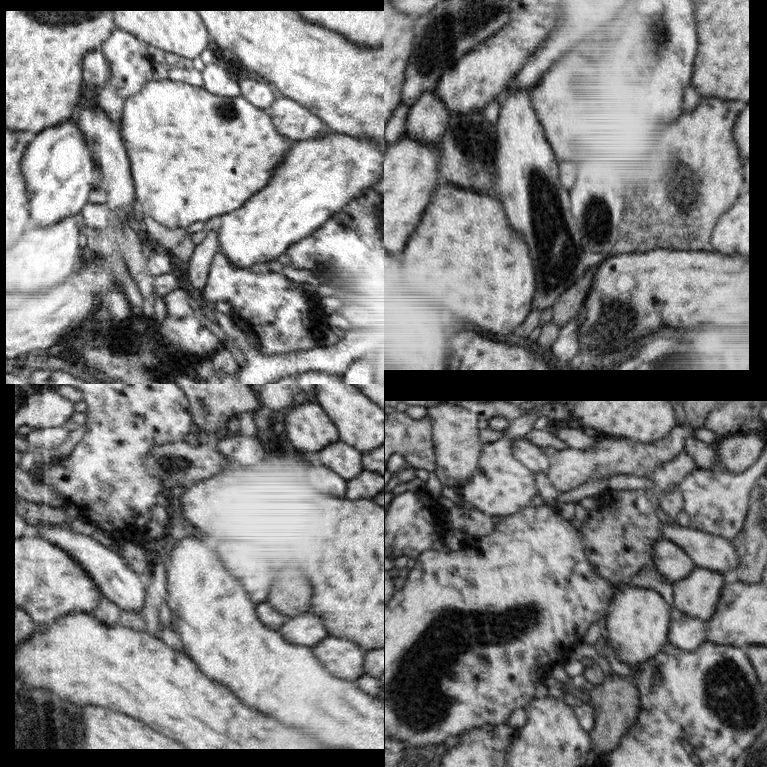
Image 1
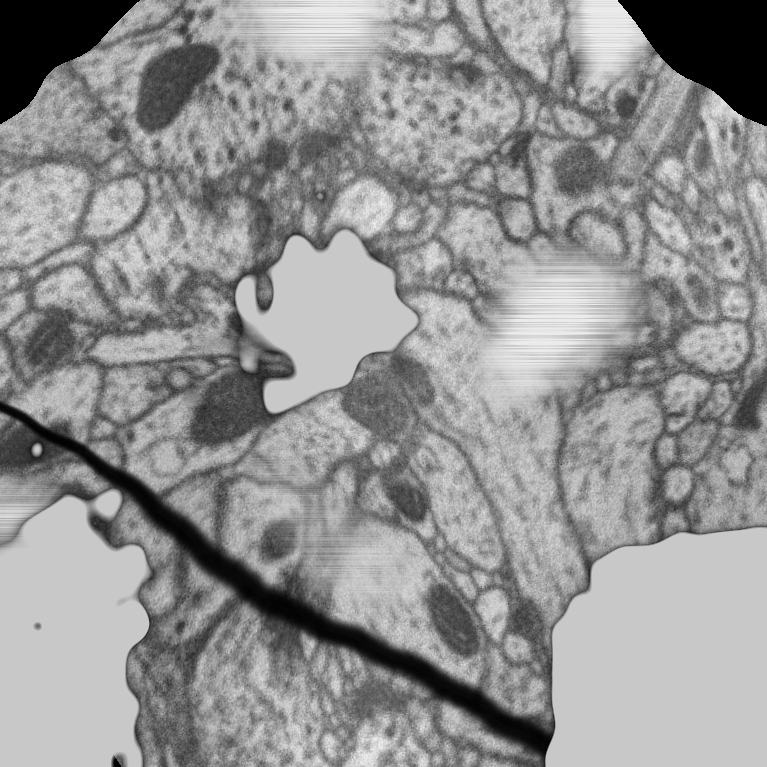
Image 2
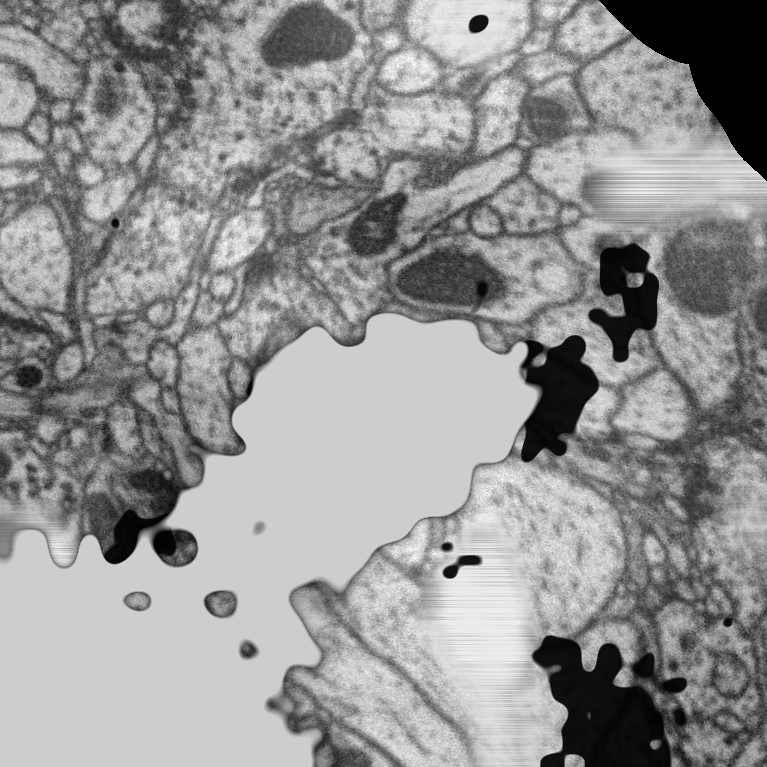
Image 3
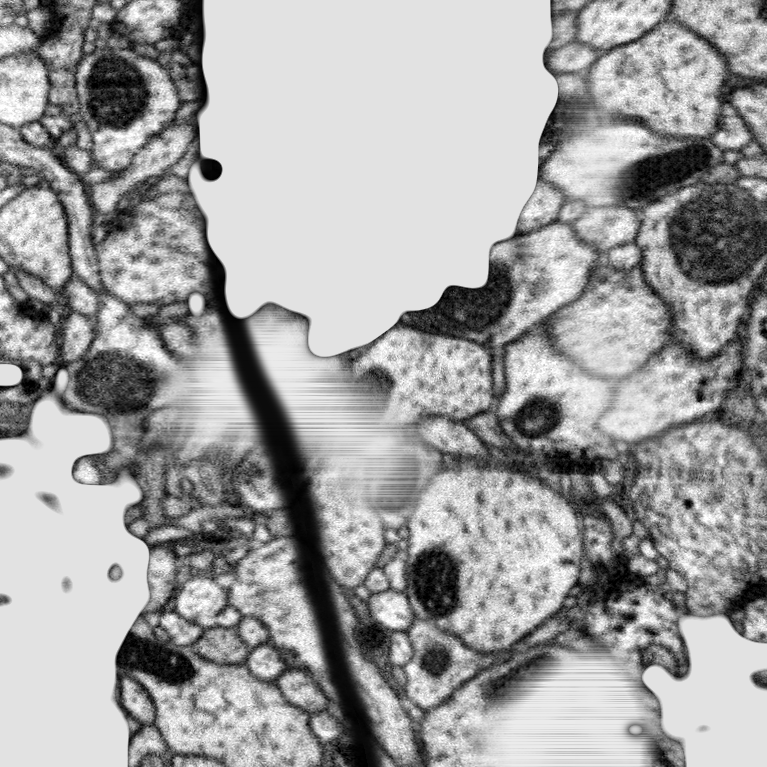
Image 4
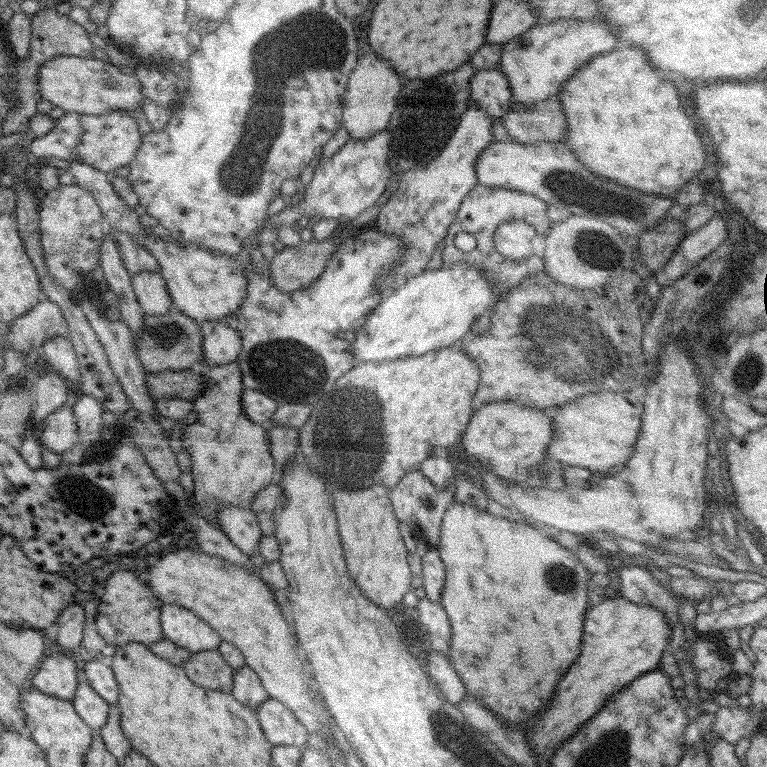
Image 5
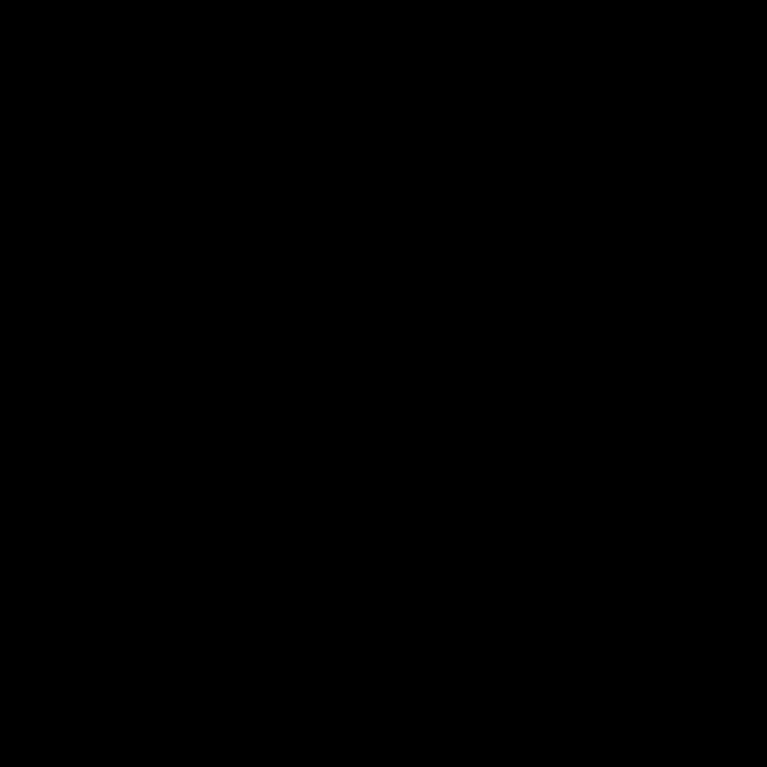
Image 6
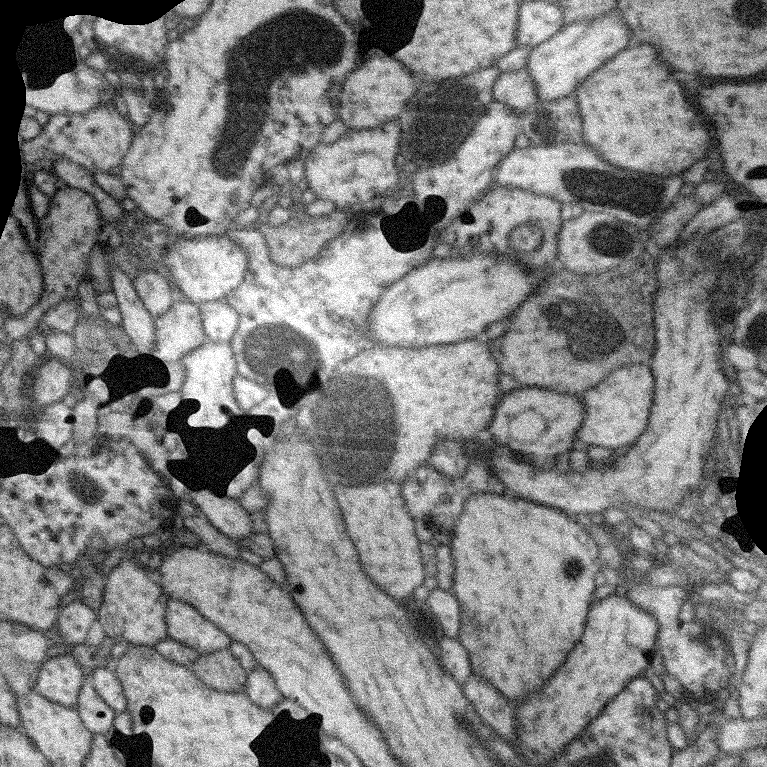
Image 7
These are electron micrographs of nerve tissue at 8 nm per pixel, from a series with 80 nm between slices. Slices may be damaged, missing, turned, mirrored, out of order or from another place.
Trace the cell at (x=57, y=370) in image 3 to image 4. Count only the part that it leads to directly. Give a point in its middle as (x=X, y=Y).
(x=77, y=334)

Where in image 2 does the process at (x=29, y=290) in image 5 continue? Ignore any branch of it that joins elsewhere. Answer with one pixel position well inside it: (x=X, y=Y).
(x=528, y=21)

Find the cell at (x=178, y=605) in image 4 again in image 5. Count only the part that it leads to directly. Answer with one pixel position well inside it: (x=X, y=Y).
(x=181, y=627)

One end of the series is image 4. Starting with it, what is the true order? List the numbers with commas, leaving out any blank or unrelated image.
4, 2, 3, 1, 7, 5

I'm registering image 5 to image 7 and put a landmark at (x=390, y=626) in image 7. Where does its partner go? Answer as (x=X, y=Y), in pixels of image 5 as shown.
(x=375, y=632)

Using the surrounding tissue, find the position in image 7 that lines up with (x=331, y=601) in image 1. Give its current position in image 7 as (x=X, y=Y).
(x=235, y=707)

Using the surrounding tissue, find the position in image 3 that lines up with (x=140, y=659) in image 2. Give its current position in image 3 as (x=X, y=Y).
(x=765, y=392)

